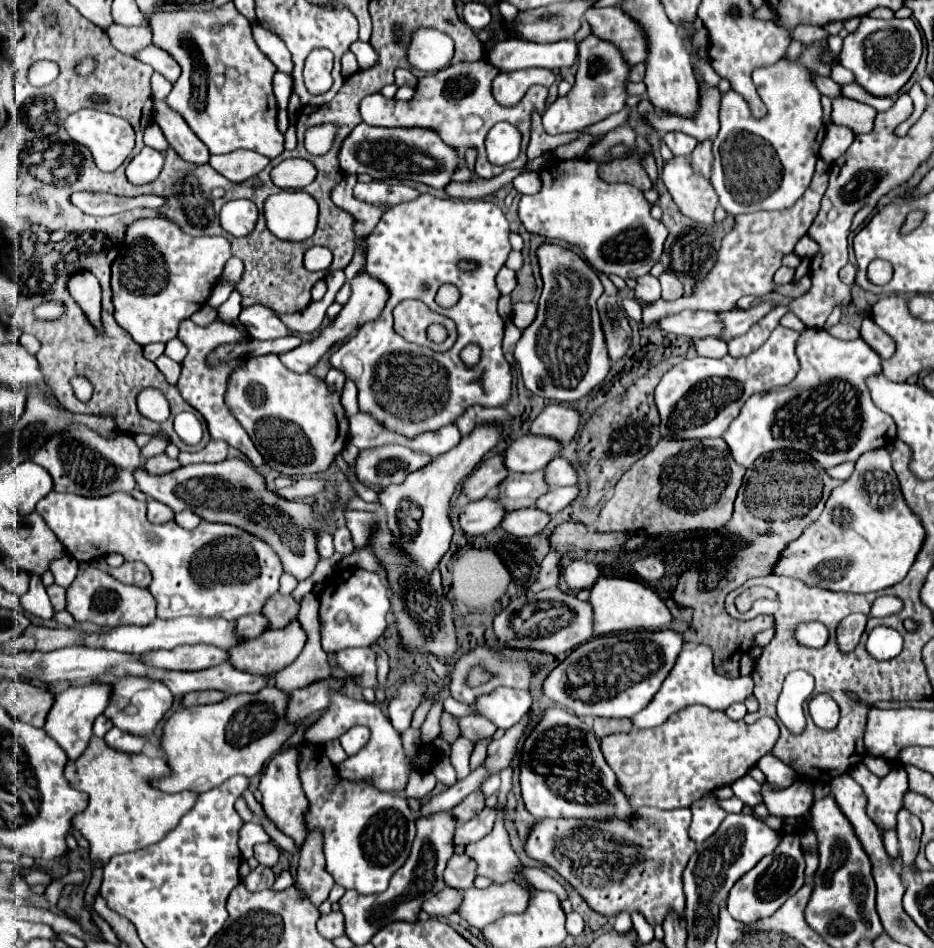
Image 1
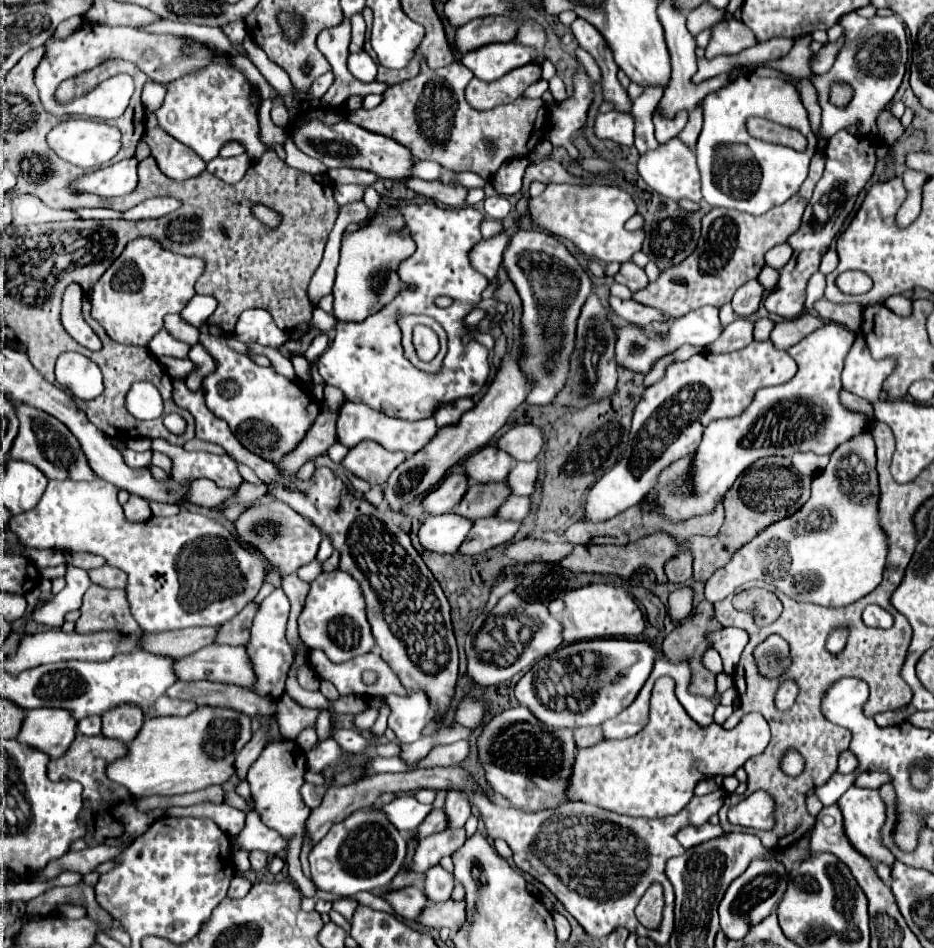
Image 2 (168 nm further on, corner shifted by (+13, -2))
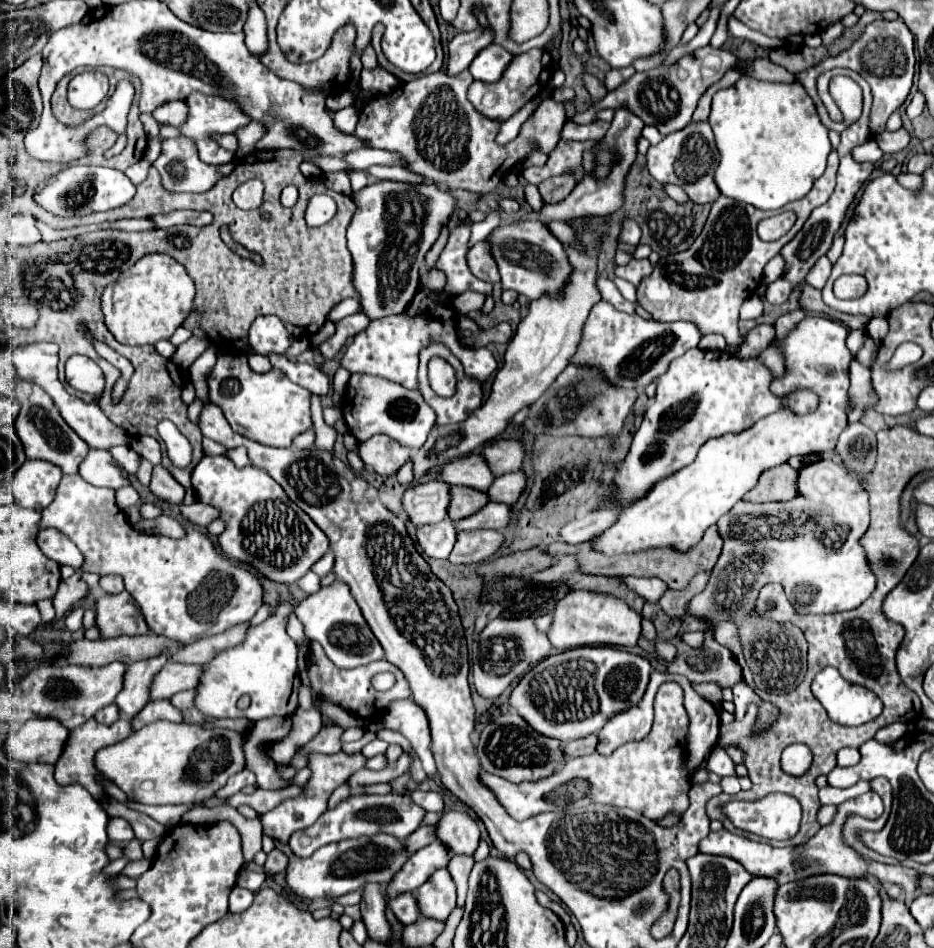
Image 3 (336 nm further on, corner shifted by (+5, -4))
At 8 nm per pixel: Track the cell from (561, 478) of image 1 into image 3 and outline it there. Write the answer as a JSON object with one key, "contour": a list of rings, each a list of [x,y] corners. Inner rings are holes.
{"contour":[[[515,471],[515,473],[505,473],[501,477],[497,477],[491,485],[491,489],[487,491],[491,501],[497,503],[507,503],[513,505],[519,501],[519,497],[523,495],[527,487],[527,475],[523,471]]]}

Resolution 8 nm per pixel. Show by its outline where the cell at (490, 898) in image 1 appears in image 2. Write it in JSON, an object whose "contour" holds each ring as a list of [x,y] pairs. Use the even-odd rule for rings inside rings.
{"contour":[[[445,901],[445,903],[427,903],[417,917],[417,923],[429,929],[443,929],[449,927],[451,931],[457,931],[457,927],[463,925],[465,919],[465,901]]]}

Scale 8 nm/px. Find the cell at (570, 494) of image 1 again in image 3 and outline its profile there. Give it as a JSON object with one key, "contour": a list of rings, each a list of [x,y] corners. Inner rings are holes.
{"contour":[[[487,503],[479,513],[463,519],[463,521],[455,521],[455,527],[459,531],[465,529],[505,529],[511,523],[511,505],[505,503]]]}

